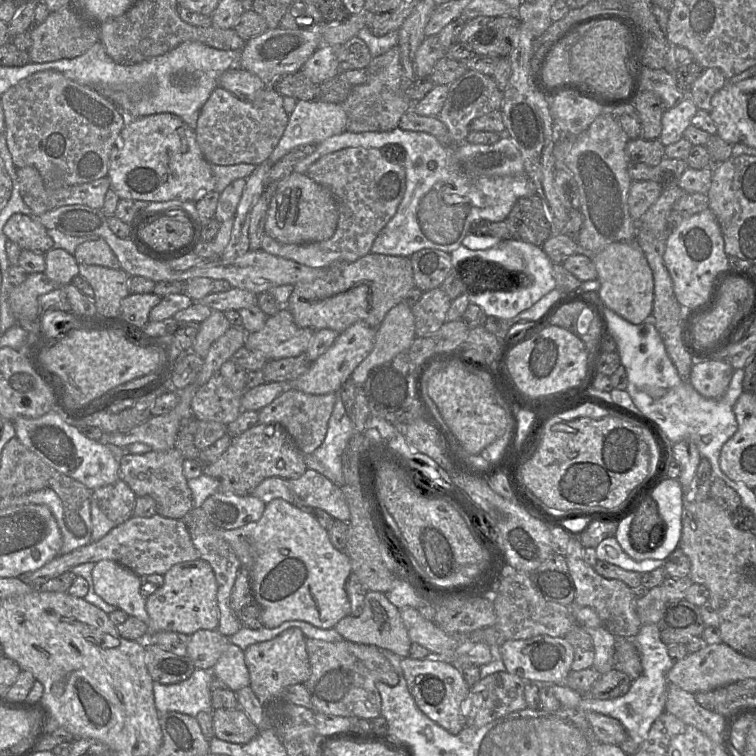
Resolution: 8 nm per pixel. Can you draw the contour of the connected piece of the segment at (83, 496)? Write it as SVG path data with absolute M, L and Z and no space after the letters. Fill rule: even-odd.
M53 471L49 487L57 493L63 503L65 523L69 531L76 537L84 536L87 530L79 516L79 508L84 500L91 499L93 490L58 471Z

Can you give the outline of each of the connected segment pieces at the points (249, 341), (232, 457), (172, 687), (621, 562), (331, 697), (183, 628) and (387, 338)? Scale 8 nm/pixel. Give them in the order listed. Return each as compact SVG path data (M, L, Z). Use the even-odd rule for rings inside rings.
M282 307L274 315L268 316L262 329L247 334L244 347L252 352L264 354L268 360L297 357L306 353L314 333L315 330L311 328L298 326L291 312L286 307Z
M258 423L232 437L227 450L213 463L203 465L203 473L218 482L218 492L251 495L266 478L298 478L307 470L305 455L298 448L287 429L278 423Z
M198 669L184 681L161 684L153 681L156 709L160 712L176 711L196 718L201 711L212 708L210 684L215 675L211 669Z
M608 537L595 548L598 560L604 560L625 570L645 573L664 565L664 561L645 559L636 561L626 554L615 537Z
M306 638L306 649L311 675L304 685L309 692L315 713L367 720L381 716L382 700L376 687L377 682L384 682L392 687L399 682L398 674L380 650L384 648L345 639L327 642Z
M203 559L173 565L164 575L164 584L146 598L148 634L173 631L192 635L200 629L214 630L219 624L217 581L211 565Z
M402 301L388 311L377 327L373 349L355 368L351 379L358 386L363 386L373 368L392 360L401 352L408 351L415 338L412 308Z

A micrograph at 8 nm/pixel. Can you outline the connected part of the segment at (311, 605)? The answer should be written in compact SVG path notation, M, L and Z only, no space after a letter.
M282 498L266 504L261 518L242 527L209 531L224 539L238 557L249 575L252 601L261 611L262 624L276 628L285 621L299 620L330 629L345 616L351 614L351 605L345 585L352 573L350 558L337 550L330 541L328 530L322 527L311 511L289 503Z

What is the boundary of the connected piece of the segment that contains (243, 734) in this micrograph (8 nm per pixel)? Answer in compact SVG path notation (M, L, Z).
M218 708L212 712L215 736L231 743L245 744L259 732L248 715L240 708Z

